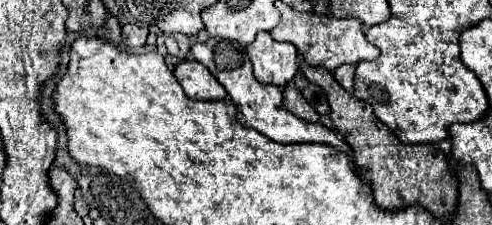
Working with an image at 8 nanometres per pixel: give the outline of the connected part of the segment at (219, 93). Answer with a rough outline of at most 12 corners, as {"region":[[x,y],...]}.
{"region":[[197,61],[175,77],[191,99],[225,99],[225,87]]}

